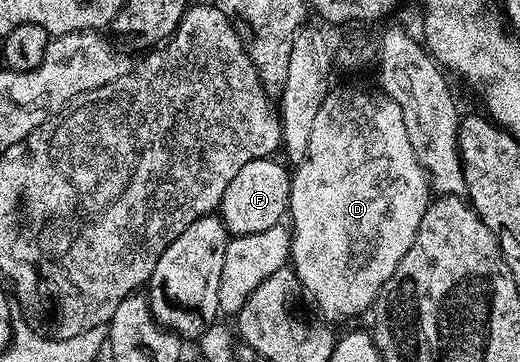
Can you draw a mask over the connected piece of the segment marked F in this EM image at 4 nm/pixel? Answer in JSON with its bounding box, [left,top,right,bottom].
[217,158,291,236]

